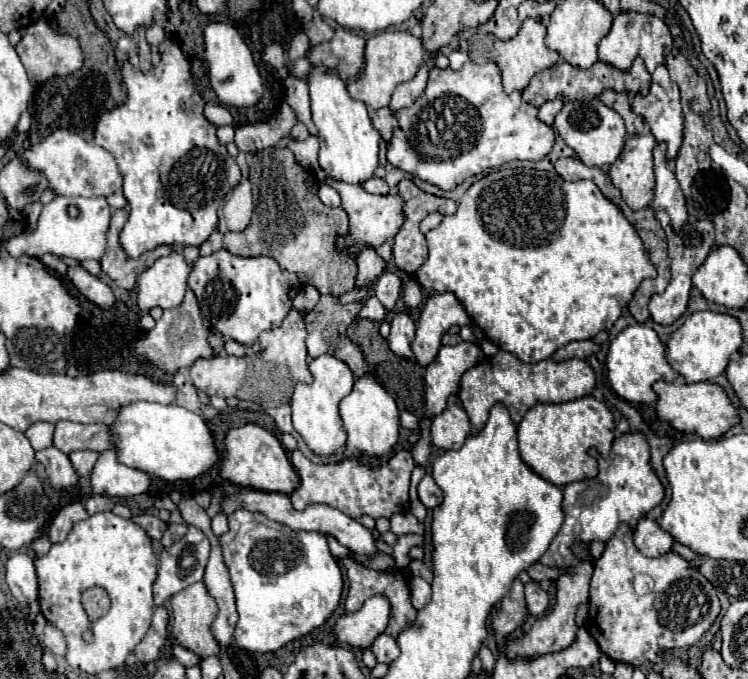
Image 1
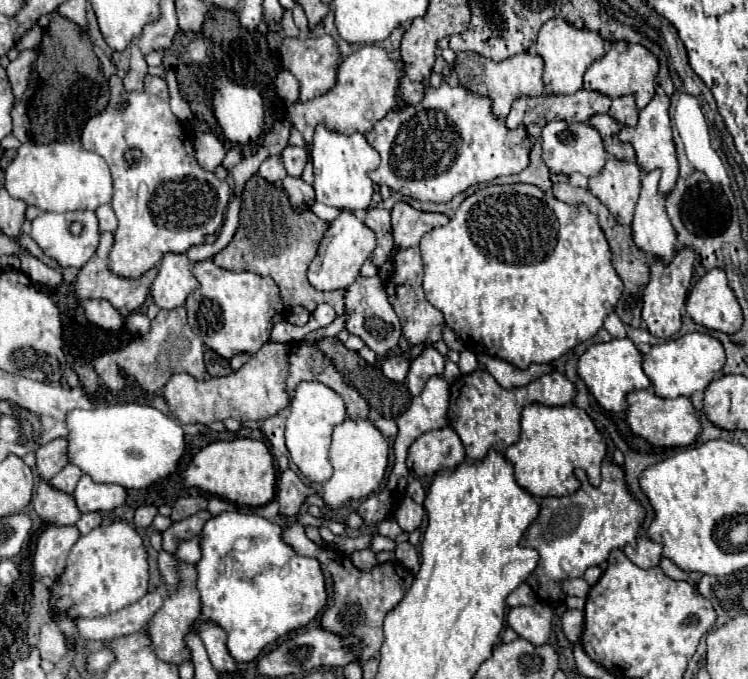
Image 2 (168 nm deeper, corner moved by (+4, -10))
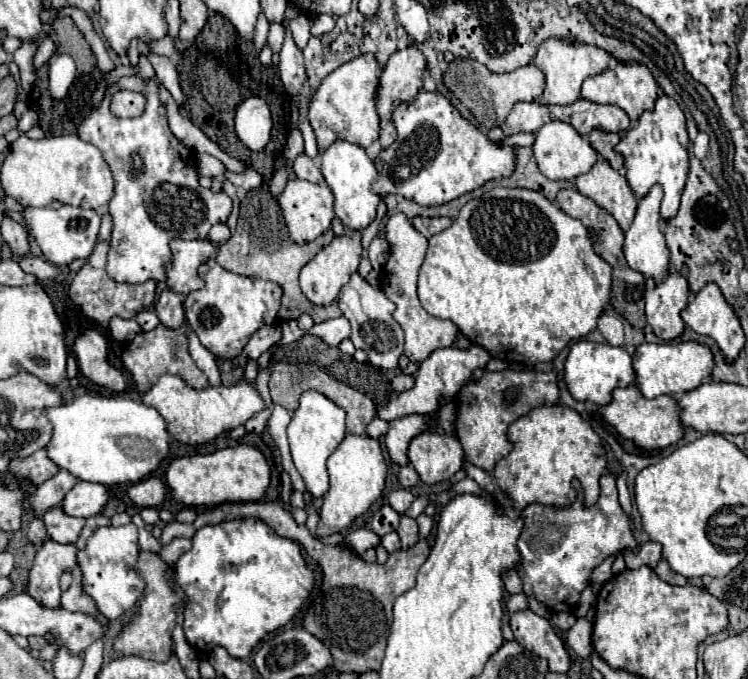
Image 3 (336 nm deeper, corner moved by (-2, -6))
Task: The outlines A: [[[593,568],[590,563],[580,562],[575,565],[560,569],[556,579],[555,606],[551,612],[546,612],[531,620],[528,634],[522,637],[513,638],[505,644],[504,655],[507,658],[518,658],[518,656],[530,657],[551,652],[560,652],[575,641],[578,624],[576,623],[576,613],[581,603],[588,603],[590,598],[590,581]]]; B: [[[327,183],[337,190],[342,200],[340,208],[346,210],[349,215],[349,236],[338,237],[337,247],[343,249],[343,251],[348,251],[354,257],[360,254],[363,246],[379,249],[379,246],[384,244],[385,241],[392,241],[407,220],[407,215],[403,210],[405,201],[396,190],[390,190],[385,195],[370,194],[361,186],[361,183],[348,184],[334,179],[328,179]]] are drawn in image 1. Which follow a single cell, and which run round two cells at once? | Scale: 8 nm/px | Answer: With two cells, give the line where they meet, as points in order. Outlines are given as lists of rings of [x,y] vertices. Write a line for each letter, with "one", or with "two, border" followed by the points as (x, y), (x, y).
A: one
B: one

